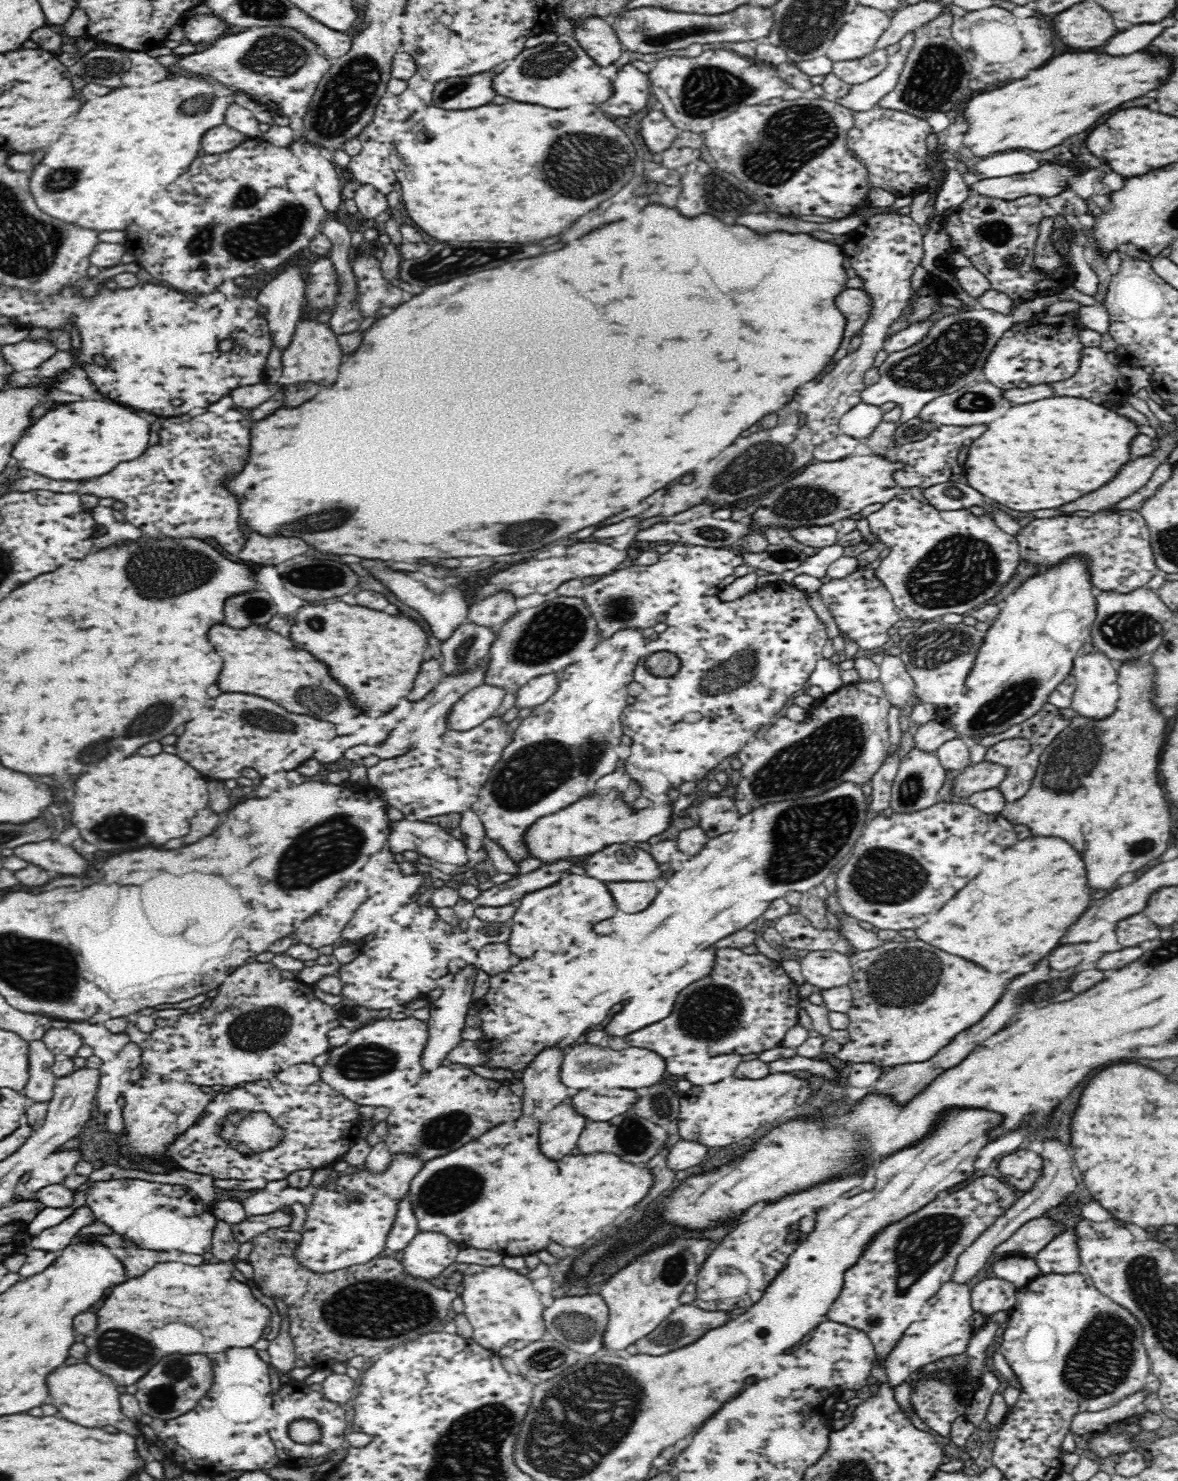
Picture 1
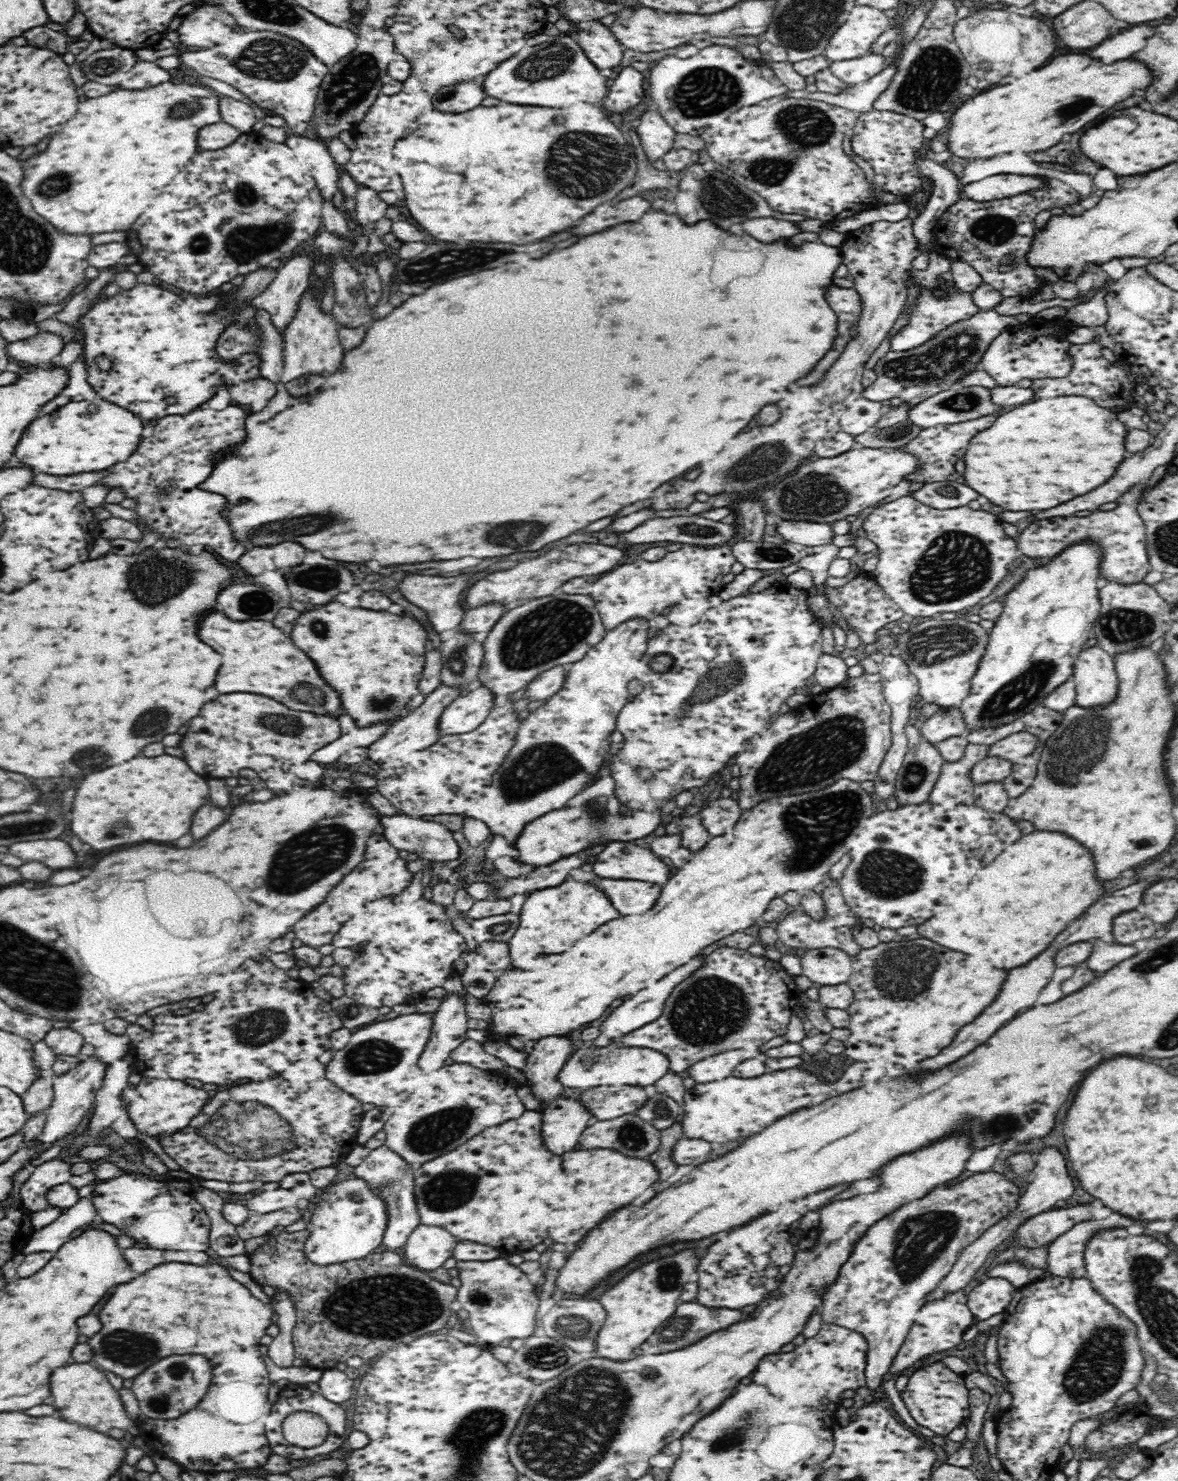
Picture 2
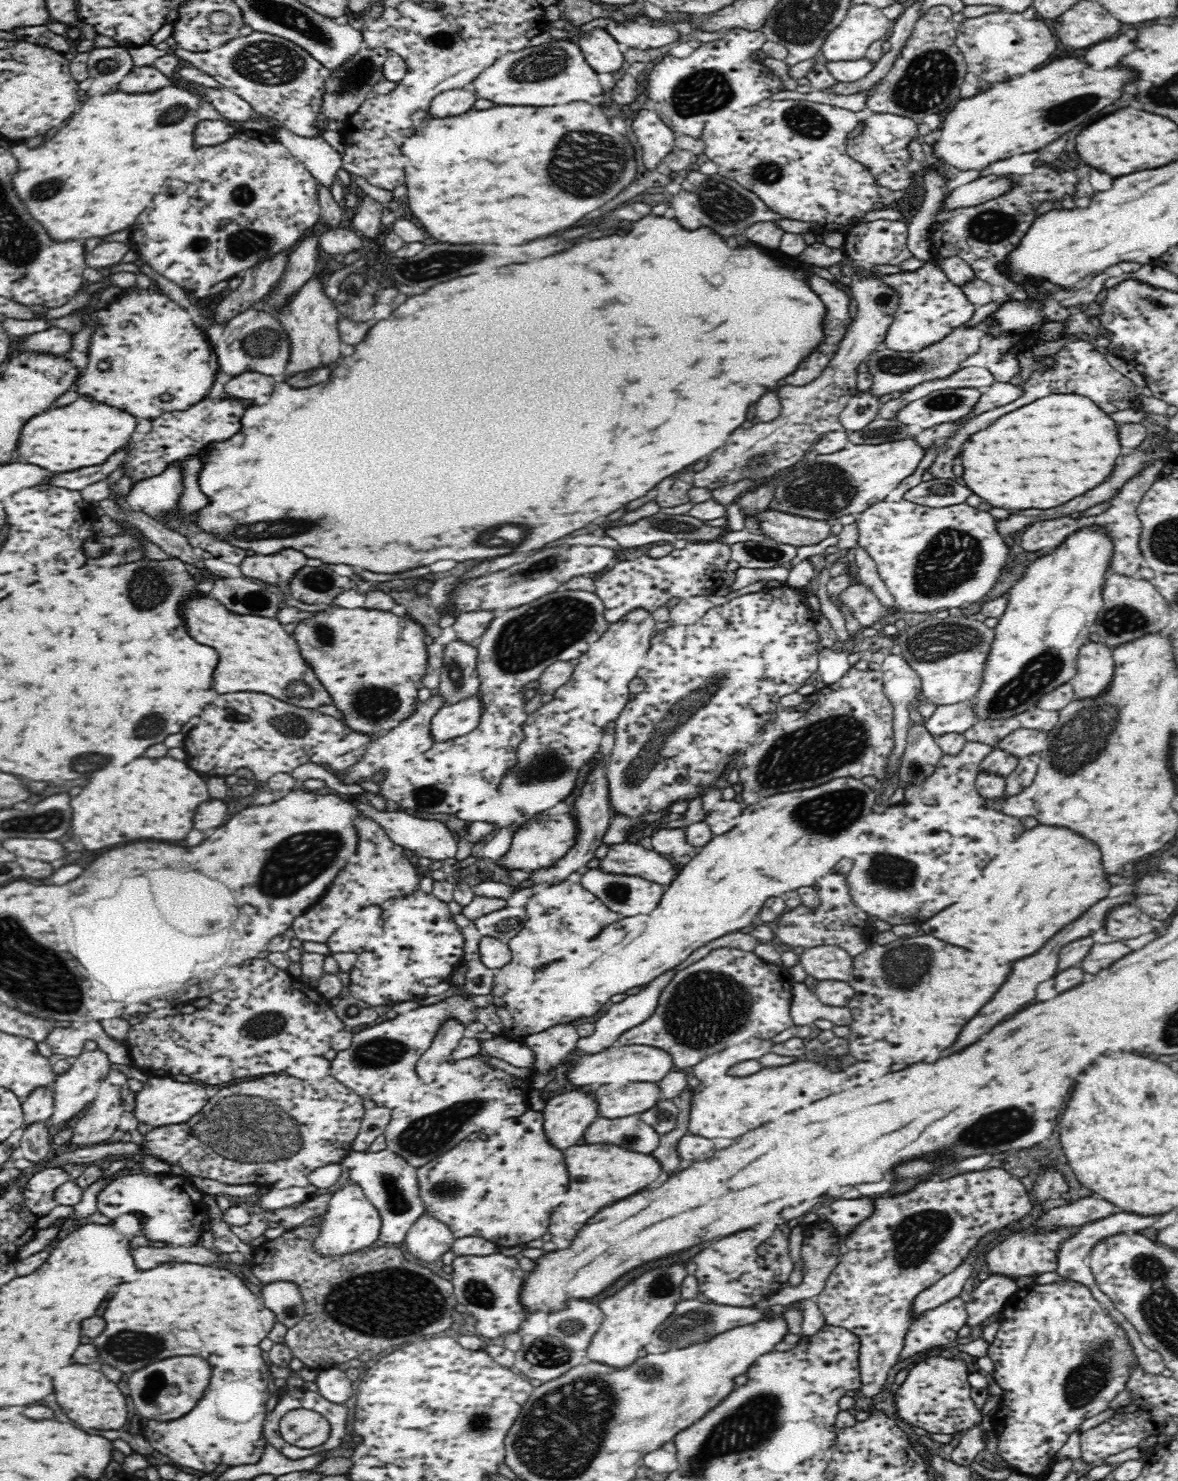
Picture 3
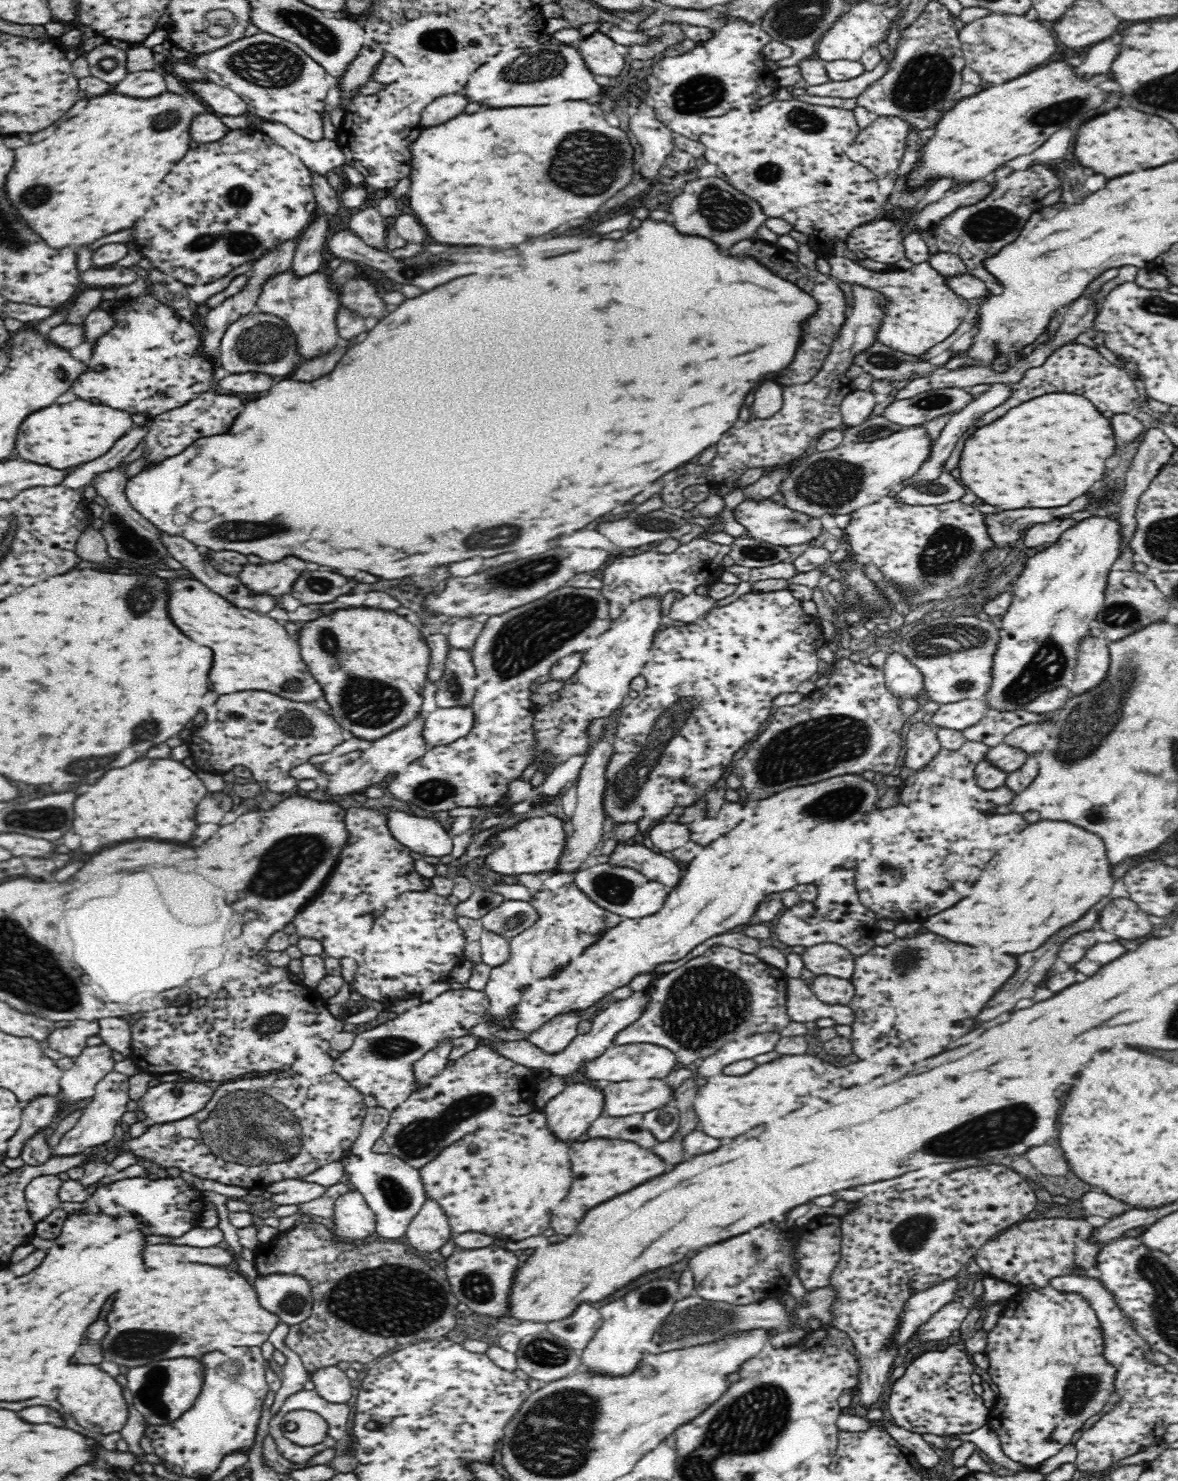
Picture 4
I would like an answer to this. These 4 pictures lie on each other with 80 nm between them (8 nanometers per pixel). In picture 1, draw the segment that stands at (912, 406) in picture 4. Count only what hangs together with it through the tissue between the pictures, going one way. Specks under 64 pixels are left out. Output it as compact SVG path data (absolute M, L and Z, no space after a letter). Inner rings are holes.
M974 381L954 392L941 395L939 398L924 404L918 412L918 419L936 425L972 426L972 424L990 424L1012 408L1010 401L1003 398L1002 389L990 381Z

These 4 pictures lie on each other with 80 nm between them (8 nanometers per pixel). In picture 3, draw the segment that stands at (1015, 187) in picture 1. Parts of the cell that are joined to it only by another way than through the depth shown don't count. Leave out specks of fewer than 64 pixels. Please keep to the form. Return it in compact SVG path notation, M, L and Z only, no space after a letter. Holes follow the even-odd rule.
M996 174L981 176L962 185L947 194L940 204L940 211L951 211L984 204L984 202L998 198L1014 187L1014 183L1008 177L996 176Z

